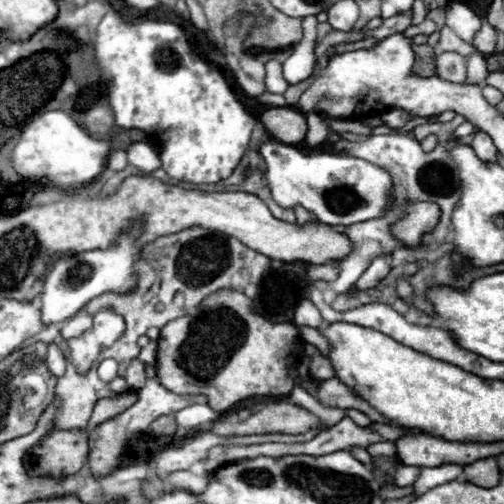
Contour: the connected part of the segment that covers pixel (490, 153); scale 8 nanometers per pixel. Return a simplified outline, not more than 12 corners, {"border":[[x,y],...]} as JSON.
{"border":[[485,131],[475,133],[471,147],[481,161],[495,161],[497,147]]}

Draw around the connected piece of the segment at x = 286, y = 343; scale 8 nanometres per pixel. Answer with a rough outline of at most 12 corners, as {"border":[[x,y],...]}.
{"border":[[223,289],[161,329],[159,383],[225,413],[285,397],[293,323]]}

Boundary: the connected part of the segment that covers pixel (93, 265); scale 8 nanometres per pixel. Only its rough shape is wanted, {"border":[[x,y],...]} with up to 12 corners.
{"border":[[139,223],[119,247],[55,259],[41,291],[45,323],[105,291],[135,287]]}

